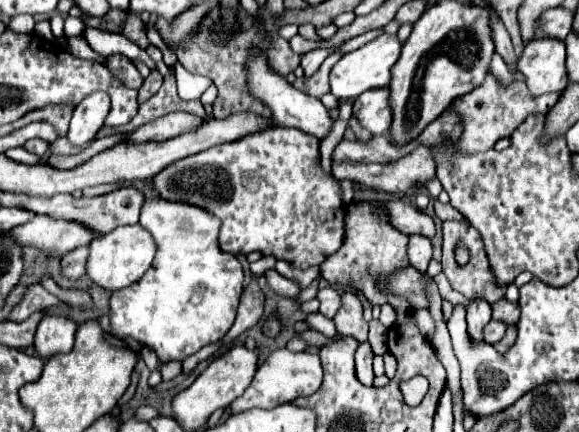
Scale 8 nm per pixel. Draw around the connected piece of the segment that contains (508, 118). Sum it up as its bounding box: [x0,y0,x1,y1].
[450,74,560,152]

